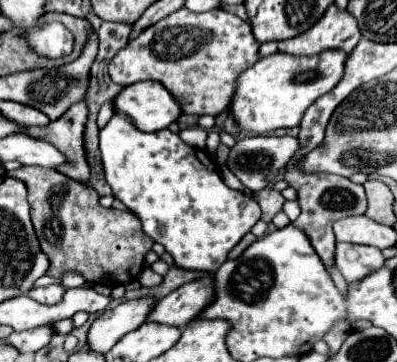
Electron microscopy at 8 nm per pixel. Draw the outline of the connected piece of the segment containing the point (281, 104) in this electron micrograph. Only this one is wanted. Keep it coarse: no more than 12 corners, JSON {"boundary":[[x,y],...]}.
{"boundary":[[346,53],[264,57],[228,113],[258,135],[298,127],[342,79]]}

